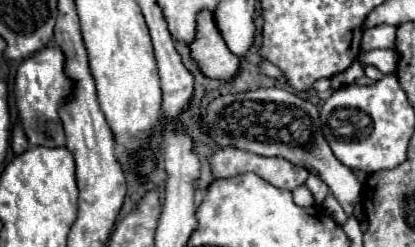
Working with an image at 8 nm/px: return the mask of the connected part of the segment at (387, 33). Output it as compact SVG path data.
M377 25L377 27L365 29L361 49L365 49L365 51L391 49L391 51L395 51L395 31L397 31L397 27L391 27L391 25Z

